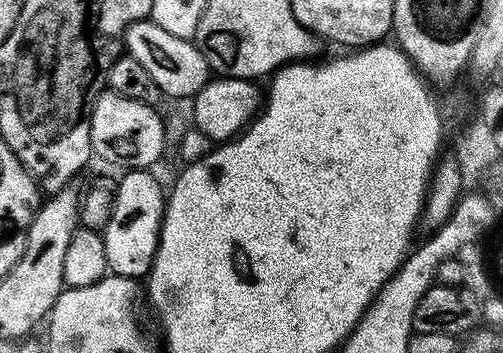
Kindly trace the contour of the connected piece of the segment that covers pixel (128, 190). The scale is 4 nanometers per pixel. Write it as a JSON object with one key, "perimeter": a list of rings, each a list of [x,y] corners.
{"perimeter":[[[129,170],[125,177],[116,181],[115,206],[111,210],[111,218],[103,230],[105,245],[107,246],[107,266],[114,276],[131,276],[134,278],[148,277],[153,269],[153,263],[157,257],[157,247],[161,241],[161,224],[165,220],[166,193],[161,192],[161,184],[153,177],[149,170]]]}

